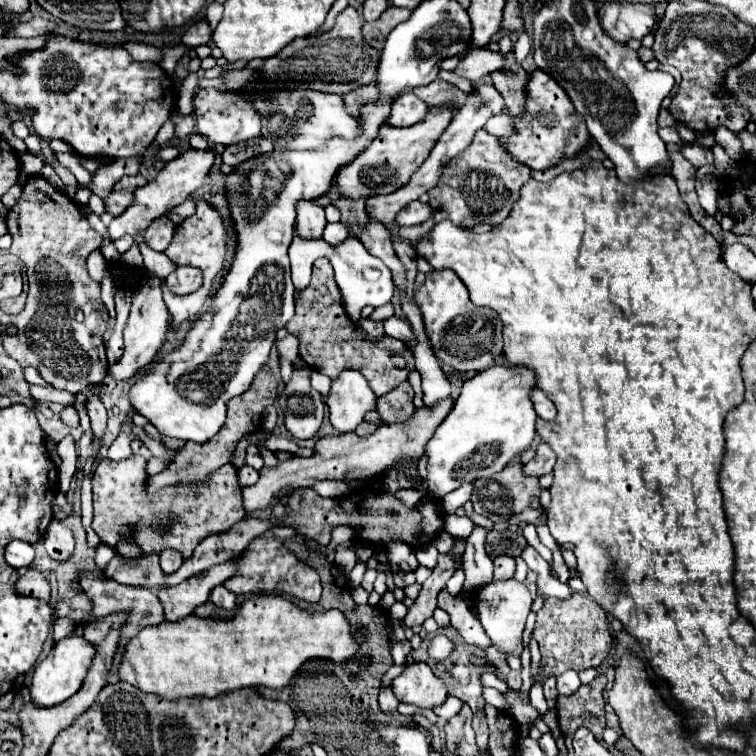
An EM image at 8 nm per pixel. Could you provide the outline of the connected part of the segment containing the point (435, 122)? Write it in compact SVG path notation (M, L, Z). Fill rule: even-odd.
M441 108L439 114L429 112L429 118L425 118L425 122L419 122L417 126L395 128L395 126L383 124L379 128L377 138L363 152L359 152L349 164L341 166L339 172L335 174L335 184L339 188L339 194L343 198L357 200L357 198L369 198L375 194L389 194L401 188L417 170L417 166L421 166L421 162L429 156L429 150L445 132L451 118L453 114L449 112L449 108Z

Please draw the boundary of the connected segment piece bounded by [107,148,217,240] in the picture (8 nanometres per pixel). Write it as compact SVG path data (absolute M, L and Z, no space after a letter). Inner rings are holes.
M185 148L177 158L167 162L165 168L159 172L159 176L153 182L135 190L135 202L129 206L129 210L125 210L121 216L113 218L113 222L107 226L111 240L121 238L123 234L135 234L139 230L145 230L151 224L151 220L167 214L175 206L183 204L195 190L199 190L203 186L205 178L209 176L209 172L213 168L215 156L217 156L217 152L213 148L205 148L205 150Z

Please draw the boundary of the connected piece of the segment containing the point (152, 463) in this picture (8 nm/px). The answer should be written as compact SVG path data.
M151 458L146 465L147 478L151 478L151 476L159 474L159 472L163 471L165 466L168 466L169 463L169 459L159 460L159 458Z

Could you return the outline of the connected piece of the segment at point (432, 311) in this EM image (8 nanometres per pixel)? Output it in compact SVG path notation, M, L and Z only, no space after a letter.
M431 270L423 286L415 292L415 302L421 308L425 320L425 332L429 336L433 354L439 362L459 370L487 370L503 358L503 334L497 312L489 308L477 308L469 300L465 284L451 270Z

